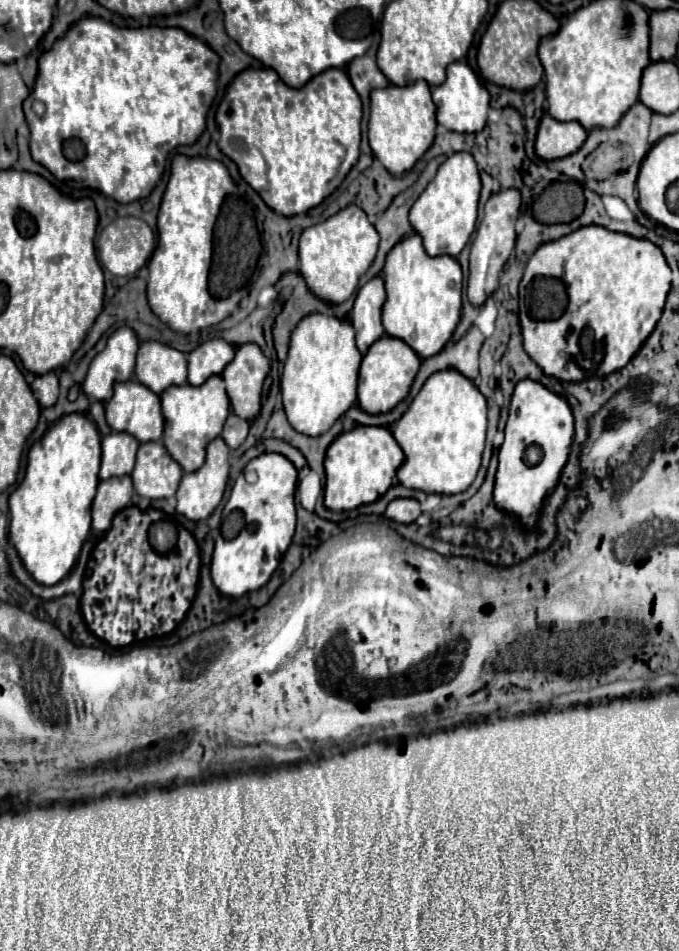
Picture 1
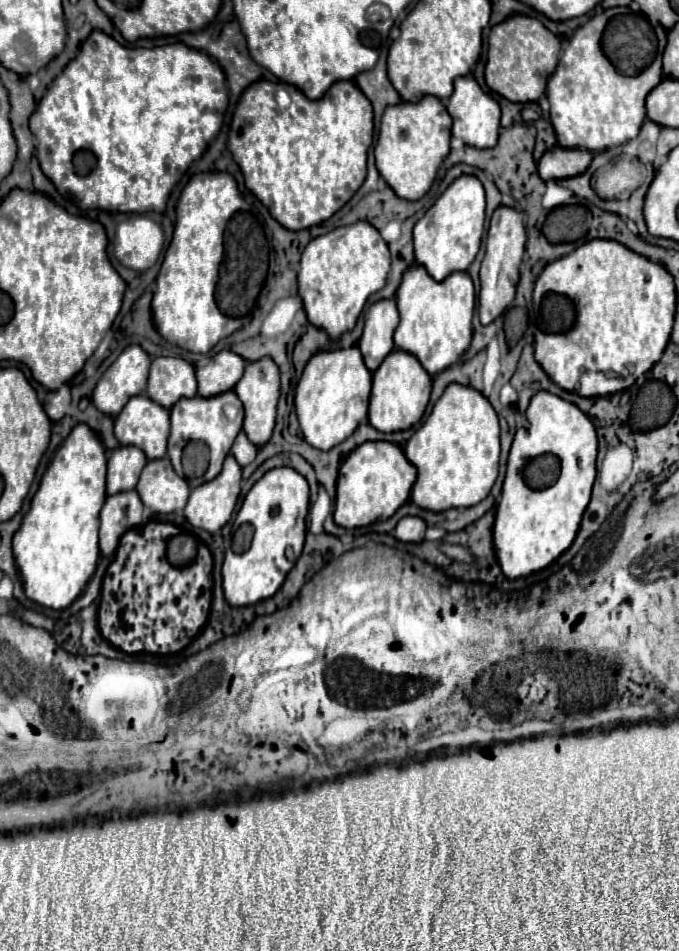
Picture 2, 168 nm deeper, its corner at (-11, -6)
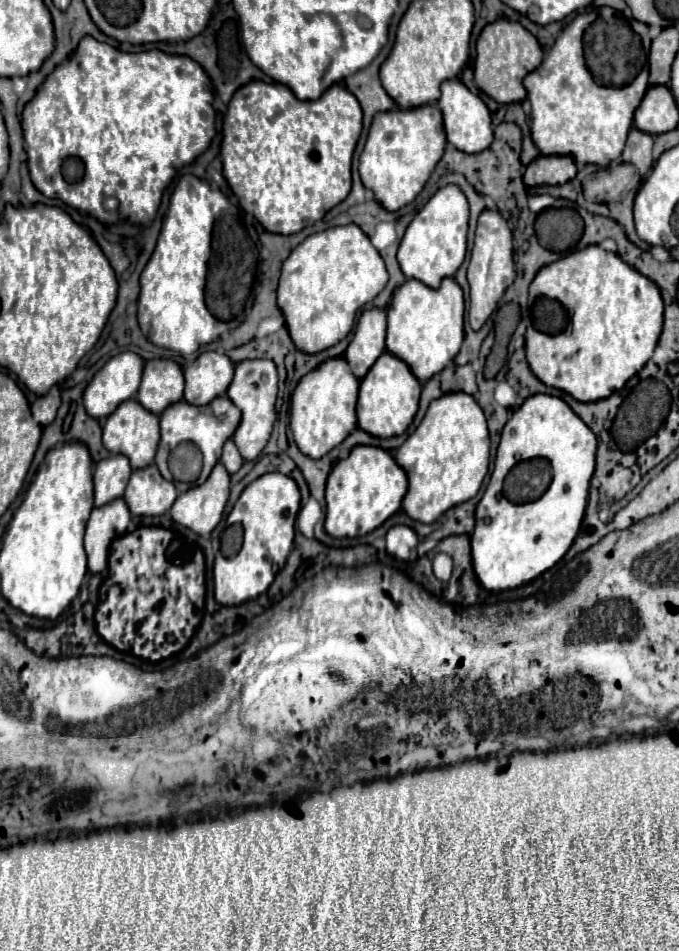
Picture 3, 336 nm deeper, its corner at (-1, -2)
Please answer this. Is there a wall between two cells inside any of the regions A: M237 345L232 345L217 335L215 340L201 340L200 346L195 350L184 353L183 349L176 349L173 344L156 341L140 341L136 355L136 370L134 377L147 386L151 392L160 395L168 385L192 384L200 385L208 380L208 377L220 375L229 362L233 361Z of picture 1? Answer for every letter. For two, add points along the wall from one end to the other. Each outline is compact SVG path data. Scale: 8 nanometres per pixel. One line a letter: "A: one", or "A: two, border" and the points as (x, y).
A: two, border (187, 354), (187, 368), (186, 382)

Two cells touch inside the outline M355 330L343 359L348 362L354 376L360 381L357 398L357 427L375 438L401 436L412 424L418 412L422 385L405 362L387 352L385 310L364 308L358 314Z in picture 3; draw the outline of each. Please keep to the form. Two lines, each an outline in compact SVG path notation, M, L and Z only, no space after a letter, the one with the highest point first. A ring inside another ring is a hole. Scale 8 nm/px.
M364 308L355 325L354 336L344 352L343 359L348 362L356 378L362 379L376 359L386 349L387 313L385 310Z
M385 351L359 381L357 427L375 438L401 436L412 424L418 412L422 392L422 385L408 369L408 365Z

